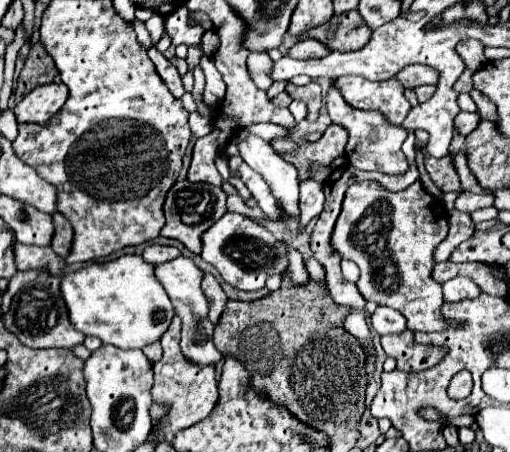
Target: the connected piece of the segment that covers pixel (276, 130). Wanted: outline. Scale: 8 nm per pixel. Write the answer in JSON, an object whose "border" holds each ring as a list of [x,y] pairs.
{"border":[[[255,123],[255,125],[241,125],[241,129],[249,129],[251,133],[259,133],[265,141],[271,141],[273,137],[277,135],[289,135],[287,129],[279,127],[279,125],[273,125],[273,123]]]}

